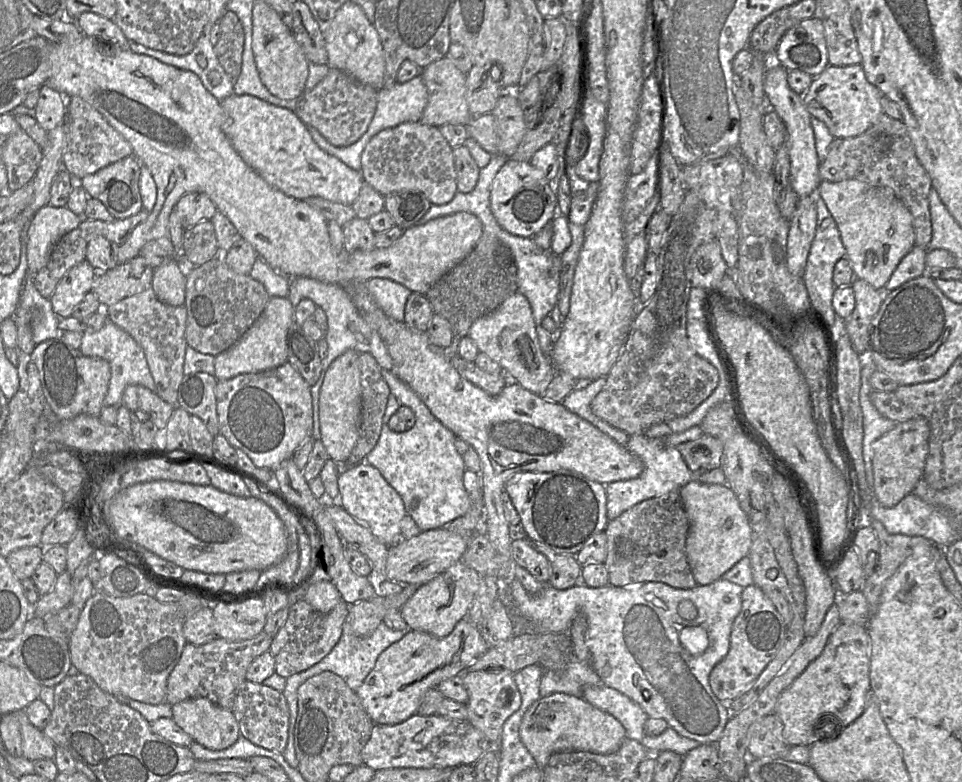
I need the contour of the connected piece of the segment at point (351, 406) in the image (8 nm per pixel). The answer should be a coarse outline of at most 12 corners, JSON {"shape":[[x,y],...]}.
{"shape":[[347,350],[319,392],[320,440],[337,464],[359,437],[359,355]]}

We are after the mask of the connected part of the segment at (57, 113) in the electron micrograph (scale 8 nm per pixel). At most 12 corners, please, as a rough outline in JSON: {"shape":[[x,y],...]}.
{"shape":[[47,83],[35,120],[51,131],[67,120],[67,100]]}

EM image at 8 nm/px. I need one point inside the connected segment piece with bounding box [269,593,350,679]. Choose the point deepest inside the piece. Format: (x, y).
(307, 636)

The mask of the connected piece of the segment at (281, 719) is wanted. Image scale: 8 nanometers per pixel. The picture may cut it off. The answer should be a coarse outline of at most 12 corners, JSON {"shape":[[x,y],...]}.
{"shape":[[245,681],[232,712],[240,734],[283,753],[290,712],[283,692]]}

